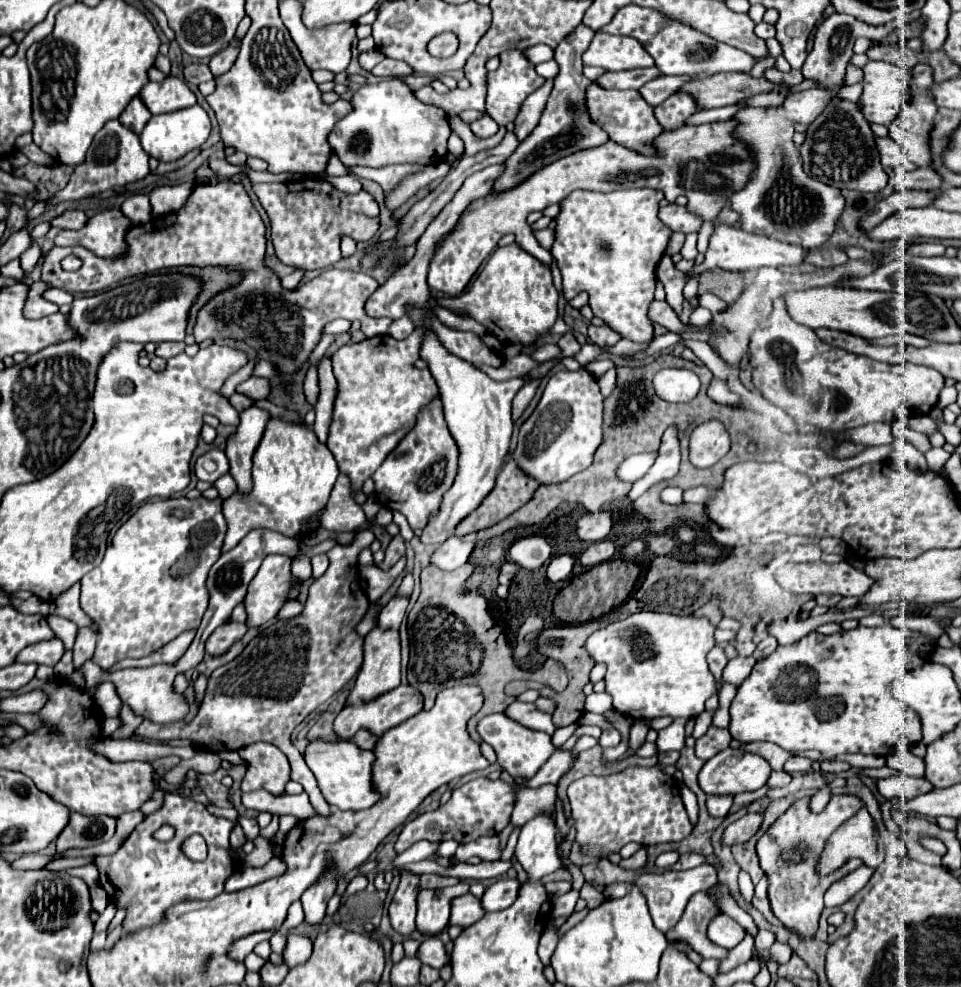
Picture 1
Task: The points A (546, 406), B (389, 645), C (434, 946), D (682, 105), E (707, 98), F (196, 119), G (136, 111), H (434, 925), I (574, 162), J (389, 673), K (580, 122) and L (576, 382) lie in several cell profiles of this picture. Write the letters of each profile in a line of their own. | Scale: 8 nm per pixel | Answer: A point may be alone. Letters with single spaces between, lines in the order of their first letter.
A L
B J
C
D
E
F
G
H
I
K

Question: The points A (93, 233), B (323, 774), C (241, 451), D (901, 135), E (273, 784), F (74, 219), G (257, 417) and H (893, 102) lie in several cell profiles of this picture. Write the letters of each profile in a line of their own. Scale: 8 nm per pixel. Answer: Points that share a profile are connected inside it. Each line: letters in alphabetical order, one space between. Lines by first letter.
A
B
C G
D
E
F
H

